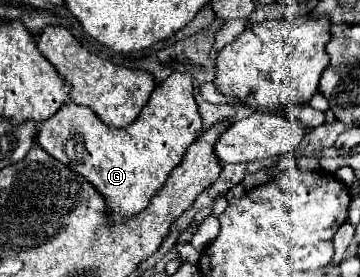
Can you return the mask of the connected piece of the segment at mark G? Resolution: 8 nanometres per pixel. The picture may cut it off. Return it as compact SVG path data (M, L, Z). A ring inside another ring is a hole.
M172 74L152 92L150 102L142 108L140 116L130 126L110 128L90 108L66 102L50 120L38 124L38 142L50 156L64 162L66 166L82 174L86 180L90 180L94 188L106 198L106 204L112 210L112 220L120 222L122 216L138 214L150 204L150 200L168 180L170 172L182 162L184 152L200 136L200 132L202 132L202 118L198 112L198 104L194 100L192 76Z

